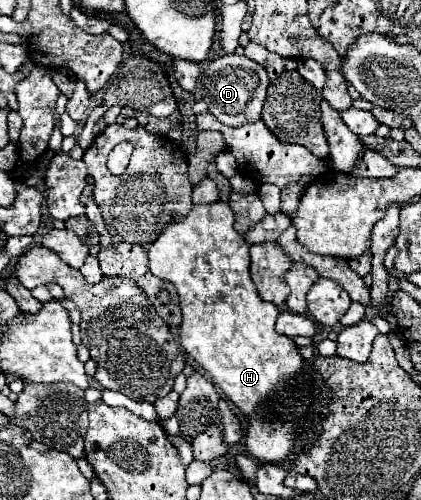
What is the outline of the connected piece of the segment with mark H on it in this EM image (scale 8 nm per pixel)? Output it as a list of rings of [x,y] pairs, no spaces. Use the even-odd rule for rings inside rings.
[[[214,202],[210,206],[194,206],[182,220],[166,226],[148,252],[150,272],[158,278],[170,280],[180,296],[182,324],[180,346],[194,362],[206,370],[212,382],[238,406],[246,408],[248,430],[246,448],[252,448],[254,460],[262,464],[290,462],[294,444],[298,440],[312,440],[314,430],[308,430],[310,418],[314,418],[314,406],[322,400],[322,390],[316,390],[310,380],[302,380],[304,358],[292,338],[276,332],[278,306],[260,300],[256,286],[250,278],[250,254],[246,240],[234,230],[234,212],[226,202]],[[290,380],[296,380],[296,388],[290,390]]]

